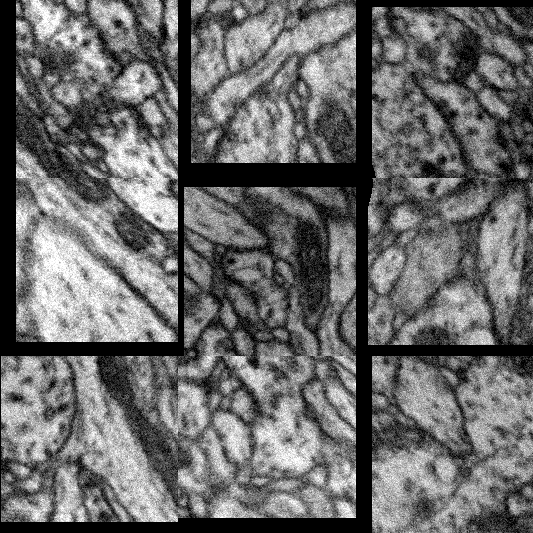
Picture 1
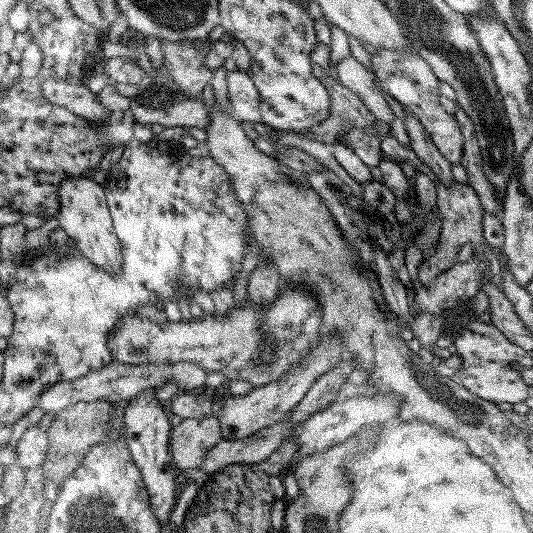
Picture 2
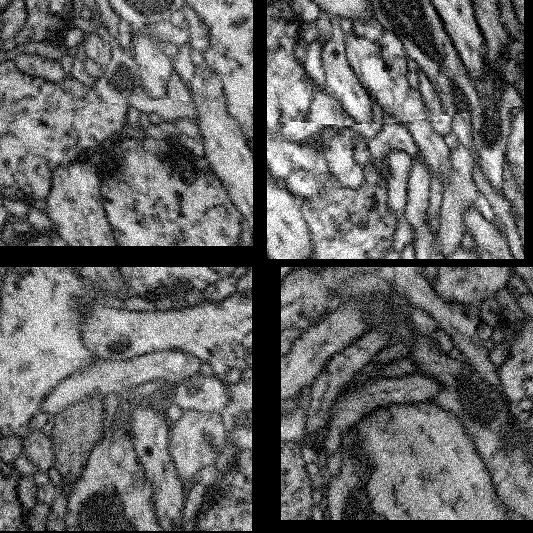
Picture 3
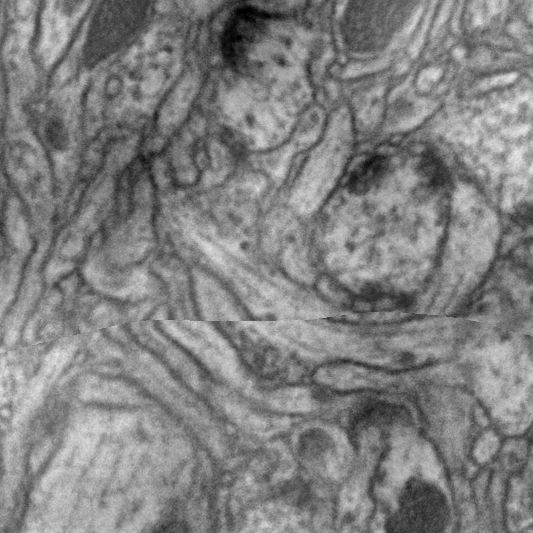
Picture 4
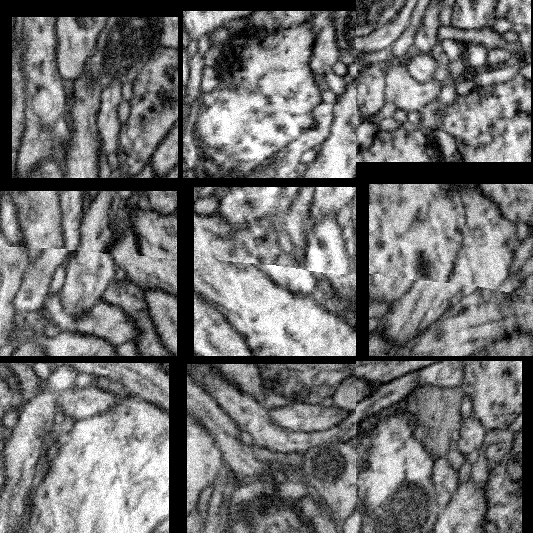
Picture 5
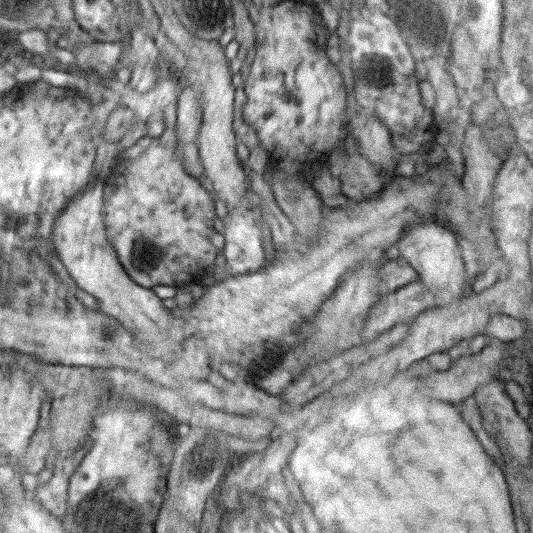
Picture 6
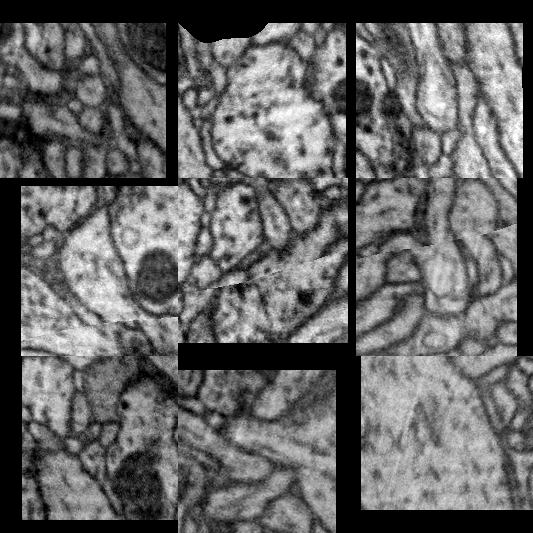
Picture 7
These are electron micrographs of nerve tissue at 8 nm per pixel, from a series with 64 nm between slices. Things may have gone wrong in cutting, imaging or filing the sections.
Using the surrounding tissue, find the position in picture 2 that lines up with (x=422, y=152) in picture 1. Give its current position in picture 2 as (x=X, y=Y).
(x=51, y=150)

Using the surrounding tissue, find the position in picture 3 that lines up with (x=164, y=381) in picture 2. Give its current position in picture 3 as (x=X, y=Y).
(x=157, y=369)

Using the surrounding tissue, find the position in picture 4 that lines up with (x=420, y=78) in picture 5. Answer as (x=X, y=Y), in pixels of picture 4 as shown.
(x=424, y=91)

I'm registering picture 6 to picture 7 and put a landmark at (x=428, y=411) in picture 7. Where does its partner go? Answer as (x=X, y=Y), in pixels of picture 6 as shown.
(x=406, y=436)

